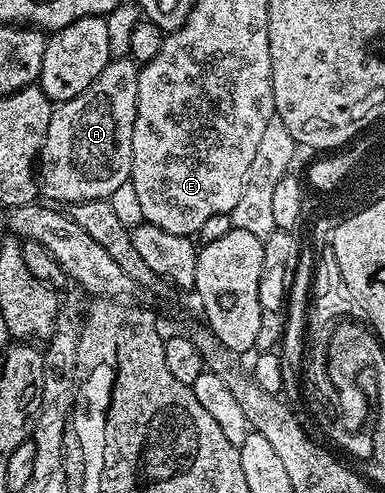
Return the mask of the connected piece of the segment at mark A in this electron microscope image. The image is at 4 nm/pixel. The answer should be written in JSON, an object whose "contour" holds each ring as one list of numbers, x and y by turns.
{"contour":[[129,57,111,58,104,73,100,73,98,80,84,89,80,97,72,97,72,101,59,103,51,110,40,156,40,195,43,200,73,205,80,201,109,199,119,185,128,182,132,169,132,125,136,125,138,69,139,64]]}

